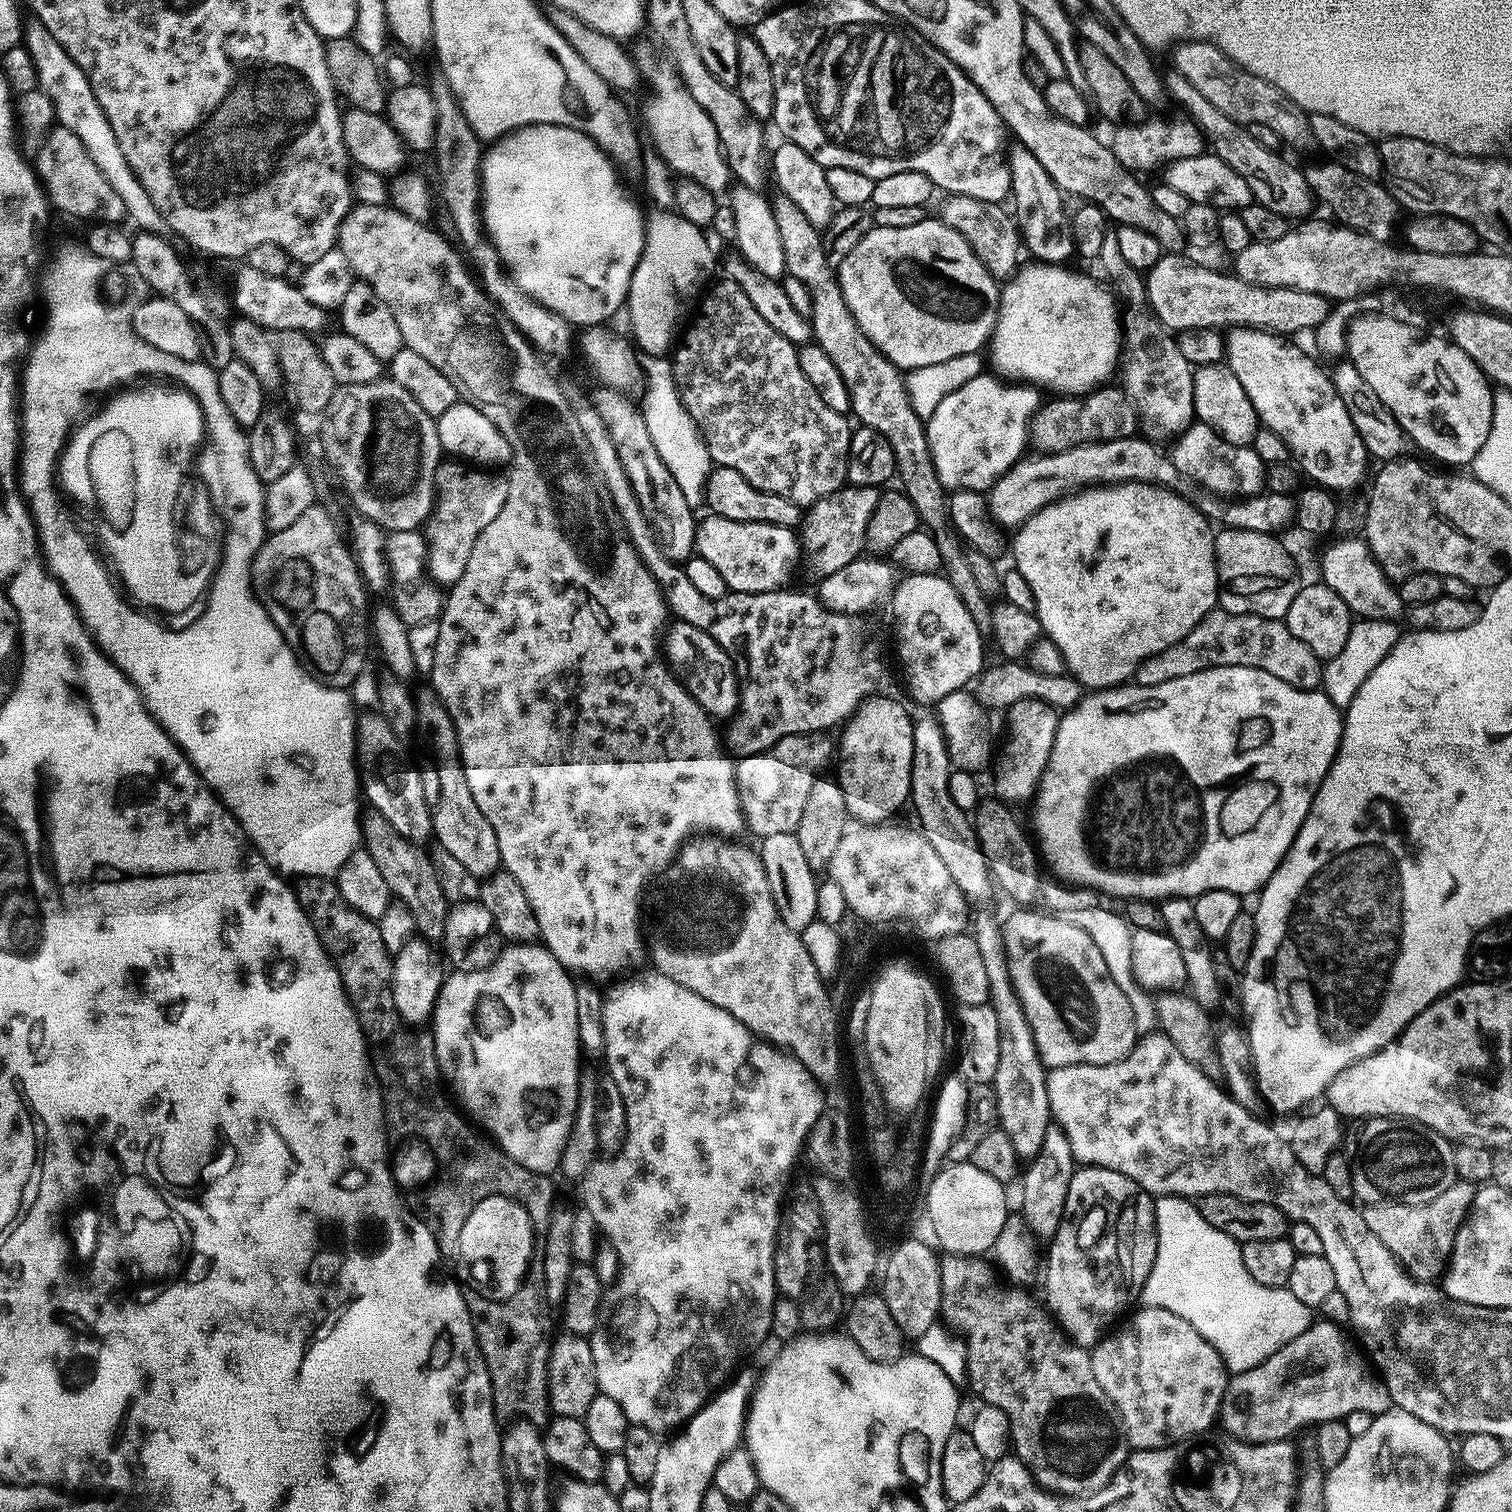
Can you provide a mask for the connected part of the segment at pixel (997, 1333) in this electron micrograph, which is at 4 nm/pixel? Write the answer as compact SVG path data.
M979 1256L943 1257L940 1266L940 1313L943 1323L953 1333L964 1335L962 1347L966 1357L966 1380L990 1408L1006 1414L1010 1444L1036 1478L1041 1488L1065 1498L1083 1498L1106 1487L1112 1477L1125 1467L1130 1445L1120 1423L1120 1412L1110 1402L1106 1390L1094 1378L1089 1349L1079 1348L1064 1335L1064 1329L1052 1319L1052 1313L1024 1288L1004 1288L996 1272Z

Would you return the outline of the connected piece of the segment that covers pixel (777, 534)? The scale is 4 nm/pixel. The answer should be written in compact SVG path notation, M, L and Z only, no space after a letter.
M705 515L705 520L701 519L696 525L695 551L726 582L726 586L733 592L775 592L783 589L788 580L788 571L796 562L796 555L801 555L802 549L797 533L790 528L774 526L773 524L763 524L762 522L734 522L730 518L721 516Z

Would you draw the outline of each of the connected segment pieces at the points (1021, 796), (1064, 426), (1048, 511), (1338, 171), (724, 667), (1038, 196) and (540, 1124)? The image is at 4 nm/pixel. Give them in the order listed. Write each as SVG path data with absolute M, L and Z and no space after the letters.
M1020 700L1006 709L1008 716L1008 733L1004 736L1004 745L994 760L996 768L996 792L999 799L1009 805L1017 806L1023 800L1031 801L1036 789L1040 787L1040 778L1050 762L1050 750L1056 737L1054 716L1051 711L1028 712L1029 701Z
M1101 386L1089 392L1083 398L1052 398L1052 401L1041 403L1030 421L1030 444L1040 454L1066 452L1079 444L1090 444L1093 441L1121 440L1124 436L1134 436L1138 432L1138 421L1132 404L1119 387Z
M1129 480L1124 484L1111 486L1088 486L1071 494L1065 494L1053 504L1038 510L1030 519L1015 529L1016 537L1012 540L1014 567L1030 582L1030 590L1036 603L1036 617L1040 619L1043 635L1054 642L1062 658L1065 669L1085 689L1099 690L1115 688L1116 685L1131 681L1138 666L1154 654L1182 642L1206 614L1213 611L1218 604L1218 585L1216 583L1216 541L1213 529L1208 529L1209 517L1200 511L1195 503L1183 500L1179 491L1165 488L1159 484L1143 484L1138 480Z
M1325 160L1320 164L1305 167L1303 171L1313 195L1328 204L1341 223L1356 231L1364 232L1378 241L1387 243L1393 239L1394 226L1400 214L1397 201L1387 187L1377 180L1355 174L1344 164L1336 160Z
M684 620L669 623L662 636L662 656L676 679L708 711L709 716L728 718L740 707L740 682L738 671L732 665L733 657L718 646L710 634L698 630L698 626L690 626Z
M1013 143L1007 153L1008 169L1012 175L1011 203L1016 203L1014 219L1019 227L1022 244L1033 252L1037 261L1045 264L1064 264L1068 255L1073 255L1072 221L1064 213L1064 200L1060 188L1052 181L1050 174L1042 170L1042 162L1030 154L1020 143Z
M512 942L504 947L497 951L495 960L484 968L479 968L473 972L456 970L445 975L444 984L440 987L440 993L436 999L436 1009L432 1012L430 1021L432 1044L436 1048L436 1061L440 1067L441 1077L446 1081L447 1087L449 1084L450 1087L456 1088L457 1094L460 1095L461 1105L459 1104L459 1107L477 1125L480 1123L489 1132L485 1133L491 1137L496 1147L502 1149L511 1160L521 1164L531 1172L552 1174L552 1171L555 1173L559 1169L560 1152L566 1146L566 1138L570 1134L575 1118L579 1070L582 1065L582 1059L580 1059L582 1045L580 1042L580 1027L578 1026L577 1003L575 1001L577 985L574 981L572 982L571 978L573 979L573 977L570 972L558 963L554 958L554 954L550 954L543 943Z

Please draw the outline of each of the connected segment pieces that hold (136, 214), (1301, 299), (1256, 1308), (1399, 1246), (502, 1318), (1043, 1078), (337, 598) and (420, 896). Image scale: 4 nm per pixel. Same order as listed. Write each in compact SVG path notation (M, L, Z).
M34 18L30 23L28 21L25 23L22 44L34 62L37 87L50 98L55 108L55 121L61 127L70 130L86 146L87 154L98 166L98 170L102 171L102 176L109 182L110 188L122 198L127 219L132 220L136 224L135 227L141 231L154 233L155 236L171 235L173 231L166 218L163 218L161 211L154 206L154 202L146 193L145 187L130 170L129 163L126 162L122 148L114 135L113 127L110 126L105 111L94 97L93 88L85 72L66 54L61 43L40 20Z
M1164 254L1153 268L1147 269L1146 283L1148 285L1147 303L1157 320L1169 330L1185 328L1215 328L1228 330L1233 326L1242 328L1263 328L1265 332L1274 332L1278 336L1292 338L1295 332L1315 330L1327 318L1330 302L1324 296L1299 292L1293 288L1263 288L1241 280L1235 274L1227 276L1224 272L1215 272L1212 268L1203 268L1192 260L1187 260L1184 254Z
M1157 1196L1156 1205L1156 1257L1152 1273L1144 1283L1142 1300L1145 1305L1165 1308L1178 1318L1186 1318L1206 1342L1218 1350L1224 1359L1224 1367L1229 1373L1245 1372L1270 1358L1282 1346L1294 1342L1314 1322L1313 1309L1307 1308L1290 1290L1262 1286L1262 1282L1254 1282L1250 1274L1246 1274L1246 1266L1242 1266L1240 1244L1230 1238L1222 1230L1214 1230L1206 1218L1202 1218L1199 1207L1186 1196Z
M1457 1179L1438 1198L1430 1198L1425 1204L1399 1204L1383 1200L1377 1204L1364 1204L1362 1211L1366 1226L1374 1230L1378 1242L1390 1250L1409 1276L1425 1282L1436 1282L1443 1277L1456 1242L1456 1235L1472 1210L1477 1189L1468 1181Z
M531 1282L521 1284L515 1296L509 1300L487 1300L479 1293L467 1295L468 1313L472 1315L472 1325L476 1331L476 1345L484 1359L486 1370L492 1379L492 1403L499 1415L508 1418L523 1418L537 1426L547 1425L550 1419L548 1404L548 1350L550 1336L544 1333L544 1316L540 1313L542 1292Z
M982 916L977 922L975 919L974 935L978 942L978 950L982 953L982 962L986 965L986 978L990 981L990 1003L994 1014L998 1014L998 1074L994 1081L994 1091L996 1093L996 1114L999 1127L1003 1128L1006 1134L1010 1134L1010 1142L1014 1142L1014 1150L1020 1158L1033 1158L1042 1150L1045 1140L1049 1139L1048 1124L1050 1128L1050 1117L1052 1111L1048 1105L1048 1095L1046 1094L1046 1082L1048 1077L1046 1069L1034 1042L1034 1034L1030 1030L1030 1022L1026 1022L1026 1014L1022 1010L1020 1000L1016 996L1016 991L1012 986L1012 980L1008 974L1008 964L1004 958L1004 938L1001 925L996 924L992 916Z
M313 506L306 510L298 522L286 526L286 530L271 533L265 539L252 563L252 590L274 626L278 626L285 642L299 658L304 671L326 686L348 690L359 678L360 665L364 662L362 636L358 632L351 634L350 630L360 630L363 626L365 629L366 612L359 606L366 588L345 537L344 540L340 537L331 514L320 507Z
M369 811L367 815L368 817L363 817L362 820L362 847L370 854L370 858L374 858L374 863L381 871L382 878L386 878L389 893L395 899L402 901L414 913L416 929L426 940L430 942L443 941L445 920L448 917L450 902L442 890L442 882L438 882L438 874L432 865L431 855L421 845L410 842L398 830L394 830L394 826L390 826L390 822L386 822L386 818L382 818L382 814Z

